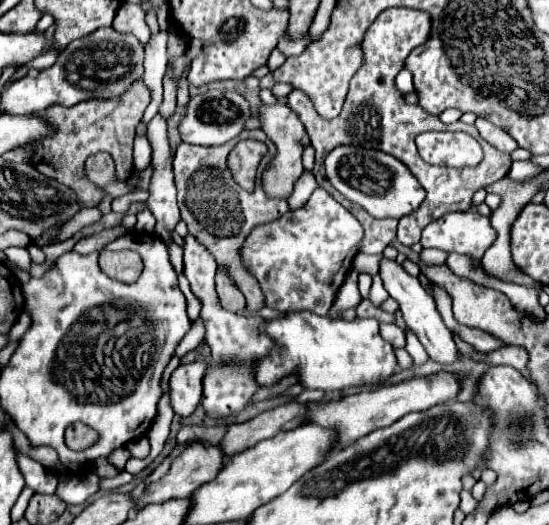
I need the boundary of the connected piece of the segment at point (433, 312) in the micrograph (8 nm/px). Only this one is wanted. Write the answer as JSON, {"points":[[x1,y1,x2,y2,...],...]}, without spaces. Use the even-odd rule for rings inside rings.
{"points":[[381,258,381,264,379,264,379,276,383,280,383,286,385,290,389,292,389,296,393,300,397,300,399,304,399,310,403,314,403,320,407,324,407,328,411,332,417,334,419,342,425,346,429,358,437,360,437,362,443,362,443,364,449,364,453,360,457,360,457,346,453,342,453,336,449,332,449,328,443,324,437,308,435,308,435,300,429,296,429,292,421,286,421,282,415,278,415,276,409,276,401,264,397,264,395,260,389,260,389,258]]}

